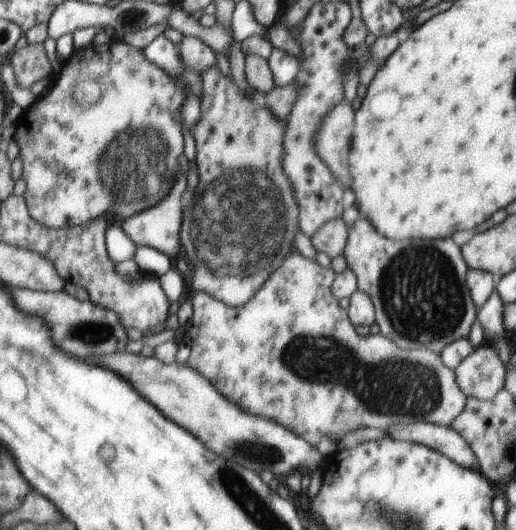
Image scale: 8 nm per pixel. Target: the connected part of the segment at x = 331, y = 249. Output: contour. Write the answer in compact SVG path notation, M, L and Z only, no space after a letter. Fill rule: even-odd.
M337 217L332 221L327 221L323 227L310 238L311 245L319 251L326 253L331 259L343 254L343 249L347 243L348 227L342 218Z

